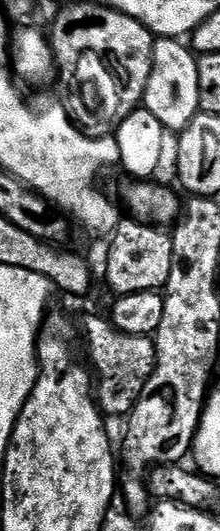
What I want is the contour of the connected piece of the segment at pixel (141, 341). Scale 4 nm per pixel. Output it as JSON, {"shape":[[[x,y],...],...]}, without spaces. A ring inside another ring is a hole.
{"shape":[[[102,317],[84,318],[82,325],[80,321],[80,333],[81,336],[82,333],[86,336],[86,353],[90,356],[89,364],[96,374],[98,408],[107,418],[125,418],[136,407],[142,394],[142,387],[154,370],[156,363],[154,337],[122,333],[115,327],[113,321]]]}

